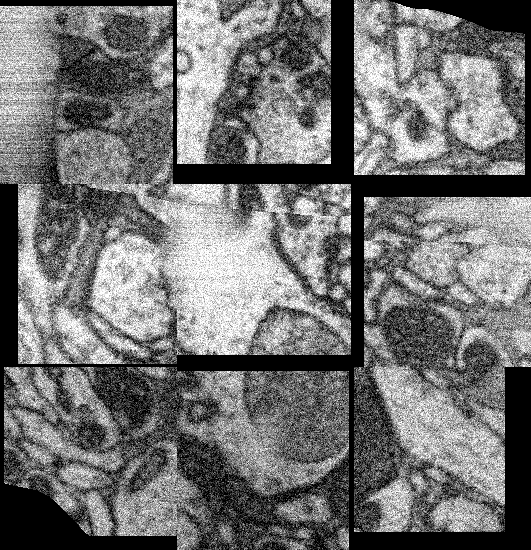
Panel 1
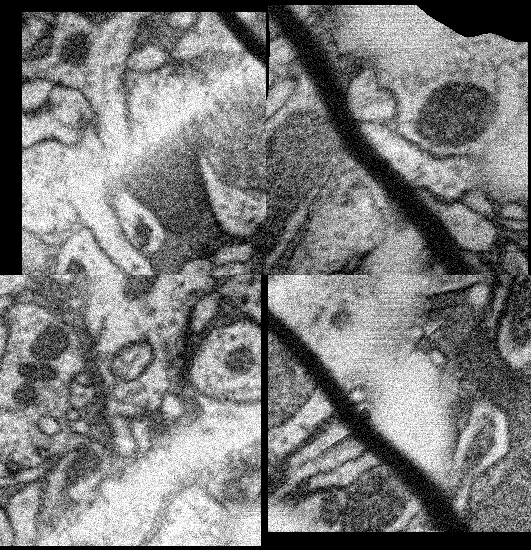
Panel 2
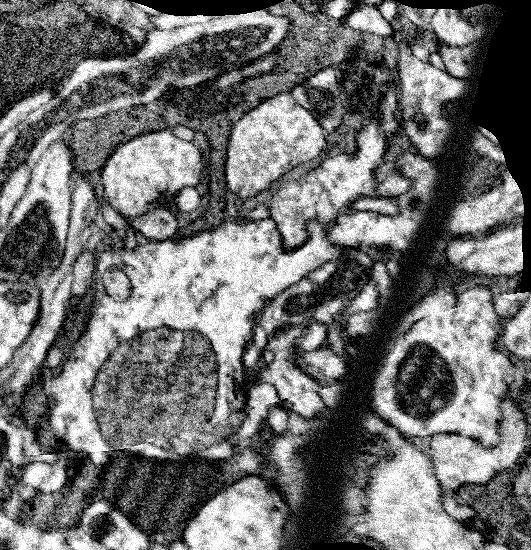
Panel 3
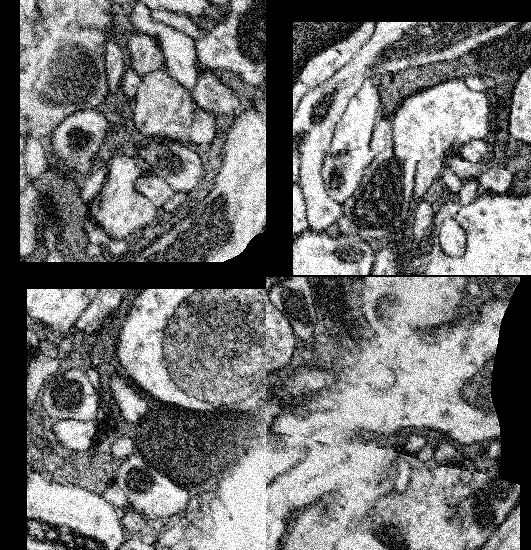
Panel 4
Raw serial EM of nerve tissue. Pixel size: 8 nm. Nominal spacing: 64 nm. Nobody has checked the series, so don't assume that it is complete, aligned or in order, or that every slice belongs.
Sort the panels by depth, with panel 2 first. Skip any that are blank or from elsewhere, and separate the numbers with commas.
2, 3, 4, 1

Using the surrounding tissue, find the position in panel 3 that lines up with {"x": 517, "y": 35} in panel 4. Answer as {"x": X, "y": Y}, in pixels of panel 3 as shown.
{"x": 227, "y": 84}

